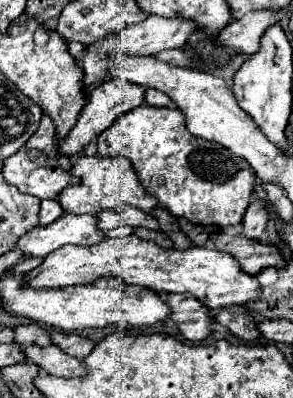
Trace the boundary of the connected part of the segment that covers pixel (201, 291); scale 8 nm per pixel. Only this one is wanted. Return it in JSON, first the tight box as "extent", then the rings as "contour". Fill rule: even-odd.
{"extent":[26,234,262,310],"contour":[[[134,234],[124,238],[104,238],[94,246],[58,248],[44,258],[42,266],[26,274],[26,282],[32,288],[64,288],[74,284],[88,284],[100,276],[118,276],[128,284],[144,286],[156,292],[192,294],[208,310],[244,306],[262,294],[256,276],[244,274],[238,266],[234,266],[234,258],[226,252],[200,246],[190,246],[186,250],[160,248],[156,242],[140,240]]]}

